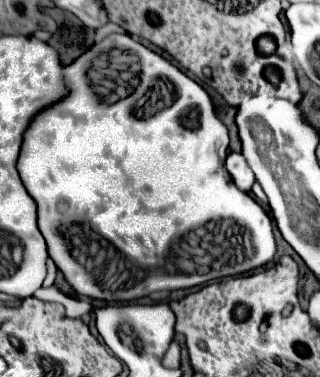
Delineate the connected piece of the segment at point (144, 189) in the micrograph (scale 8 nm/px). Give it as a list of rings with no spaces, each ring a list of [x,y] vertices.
[[[110,33],[104,41],[96,43],[84,55],[80,55],[72,65],[66,67],[66,79],[70,93],[66,99],[38,113],[24,133],[24,143],[18,159],[18,173],[30,197],[38,205],[38,227],[46,239],[50,259],[64,273],[66,281],[80,295],[102,299],[108,303],[134,301],[146,297],[154,291],[176,291],[202,285],[212,279],[240,275],[258,269],[274,259],[276,241],[272,233],[272,219],[268,213],[248,195],[238,195],[236,185],[224,169],[224,159],[228,155],[228,129],[216,117],[214,105],[208,93],[190,77],[186,77],[178,67],[168,63],[158,53],[146,49],[142,43],[134,41],[126,33]]]

